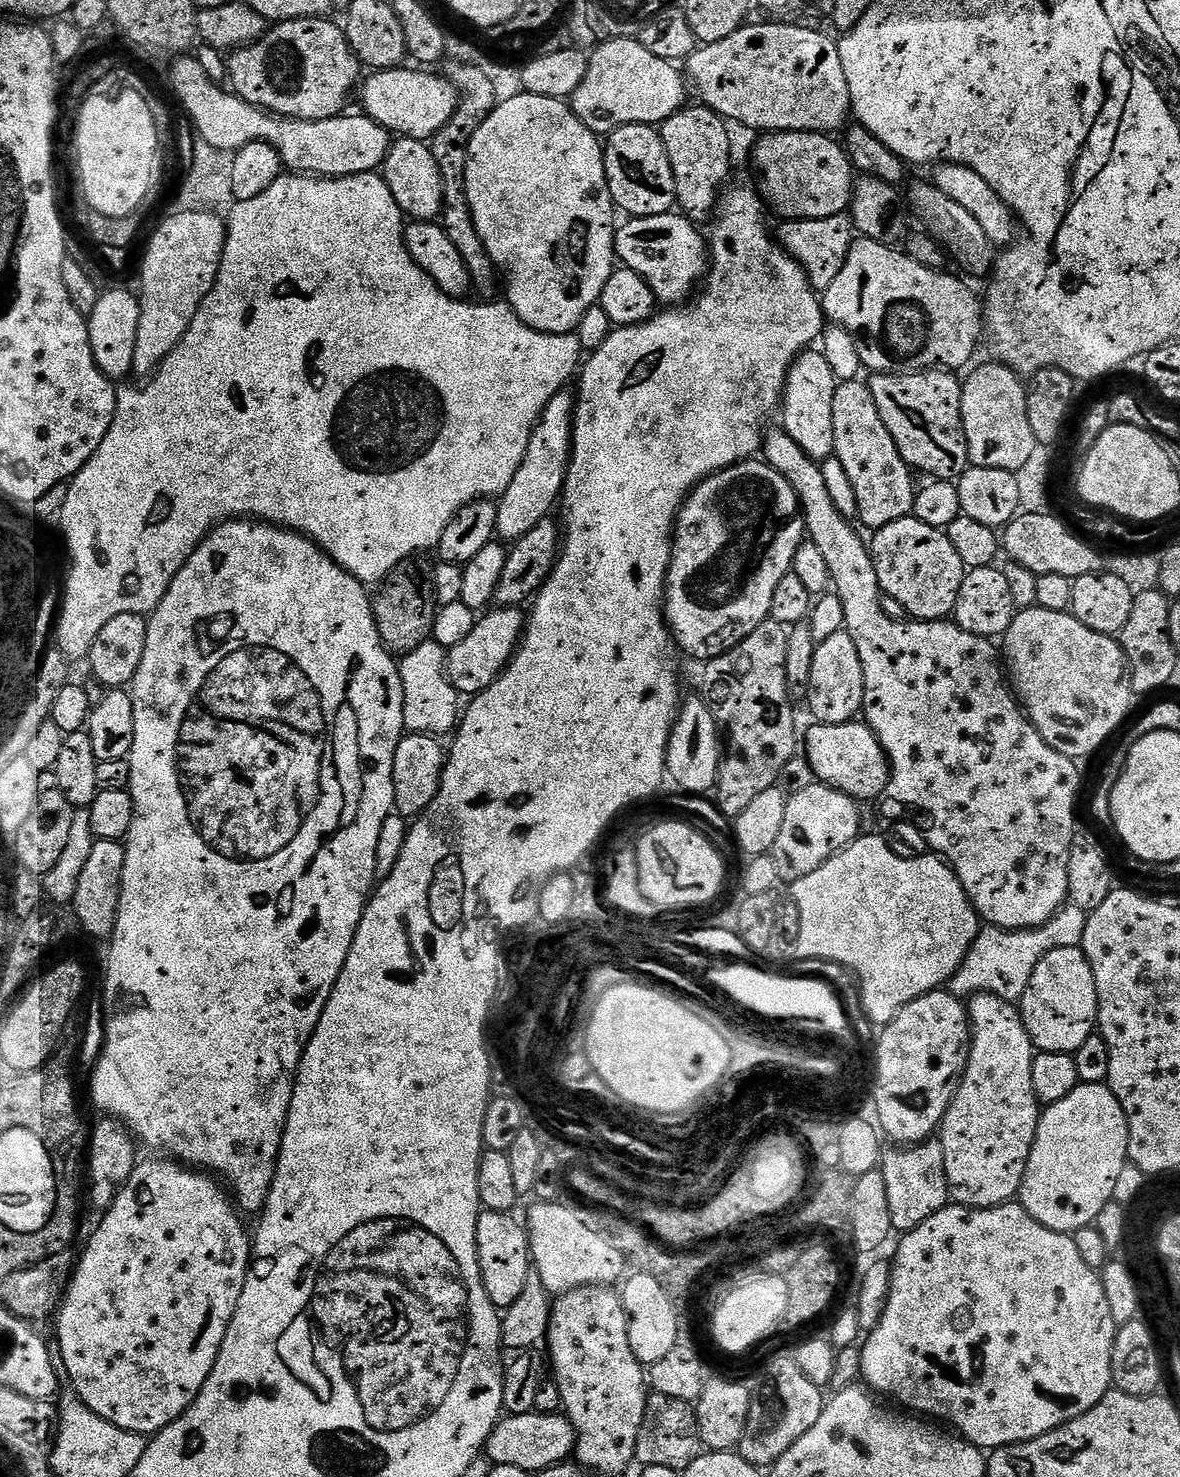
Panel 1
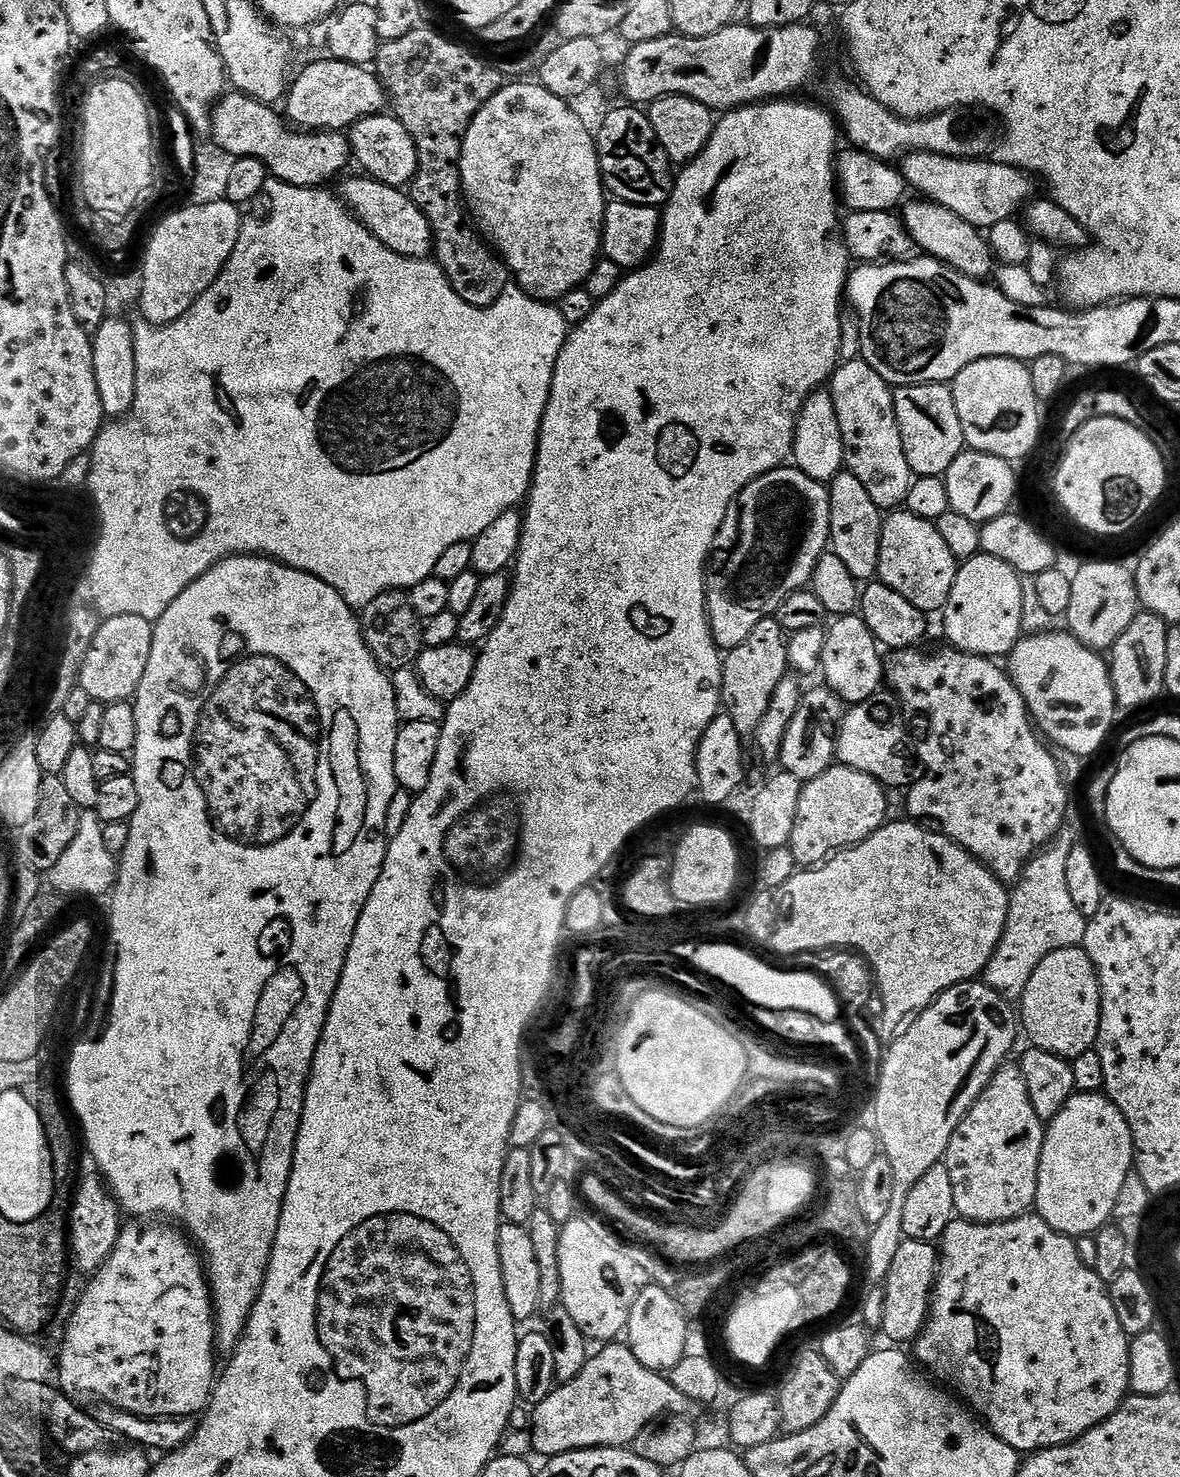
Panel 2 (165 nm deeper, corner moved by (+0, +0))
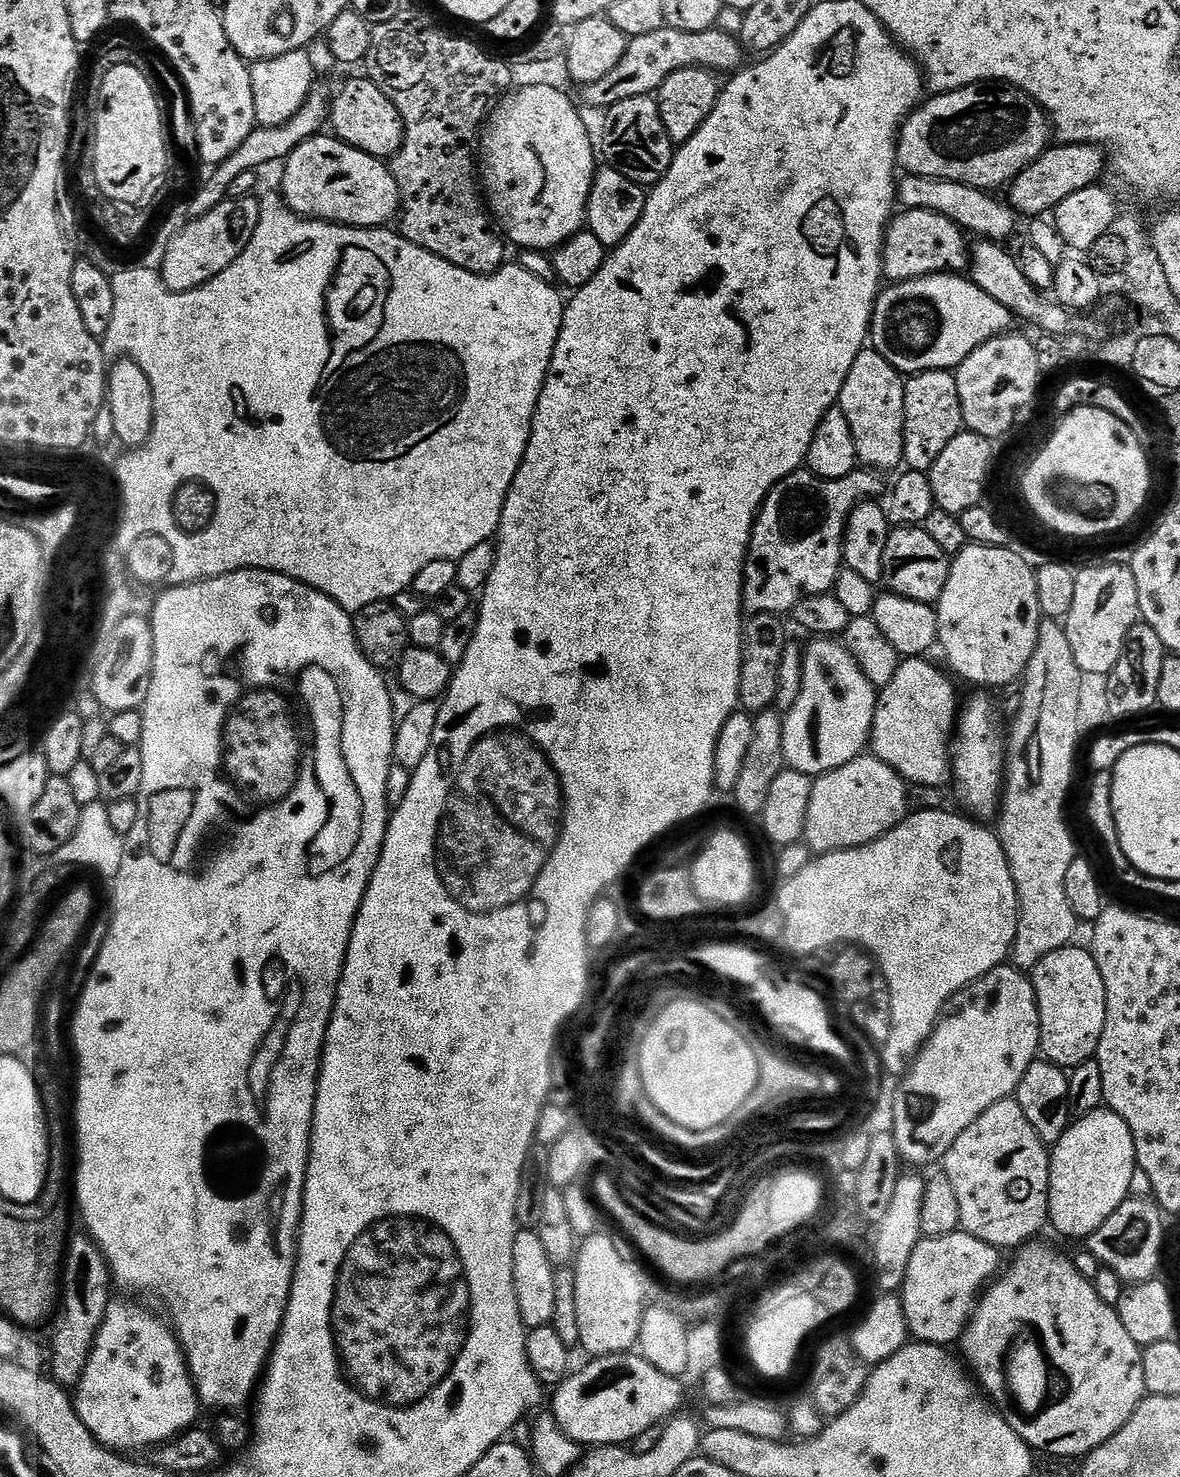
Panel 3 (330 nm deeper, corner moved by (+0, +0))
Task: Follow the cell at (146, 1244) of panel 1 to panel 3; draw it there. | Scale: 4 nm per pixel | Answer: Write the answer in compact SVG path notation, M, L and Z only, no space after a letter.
M119 1298L113 1299L106 1310L106 1318L94 1338L94 1346L90 1350L90 1358L86 1362L86 1370L82 1370L82 1378L74 1386L76 1413L78 1418L82 1418L86 1430L90 1430L90 1434L99 1444L121 1454L136 1454L132 1452L138 1451L139 1448L151 1450L161 1444L167 1444L169 1440L173 1440L180 1433L186 1432L193 1427L197 1423L196 1415L202 1412L200 1397L196 1395L196 1387L192 1381L191 1374L188 1372L188 1361L184 1358L184 1350L181 1348L179 1340L176 1339L175 1331L163 1319L161 1320L156 1316L151 1316L148 1312L143 1312L136 1304L127 1304L126 1301L119 1300Z

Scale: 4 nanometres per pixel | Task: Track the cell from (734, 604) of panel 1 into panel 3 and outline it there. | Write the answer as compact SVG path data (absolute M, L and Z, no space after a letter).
M801 470L790 474L786 478L782 478L782 482L778 482L770 490L770 494L765 498L764 504L760 507L760 513L756 515L756 523L752 525L752 542L748 546L748 561L744 564L743 611L752 616L770 614L771 616L783 617L785 614L791 613L792 608L798 606L798 602L802 602L802 598L813 596L814 594L832 592L835 589L836 579L838 578L840 569L844 564L844 531L847 530L848 516L856 504L871 501L873 498L880 496L878 495L880 491L882 491L881 493L885 491L884 484L879 479L883 480L872 470L857 470L841 480L827 480L807 470Z

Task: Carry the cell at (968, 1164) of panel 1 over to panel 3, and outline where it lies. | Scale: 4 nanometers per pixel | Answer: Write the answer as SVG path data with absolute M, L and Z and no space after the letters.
M1014 1098L999 1100L990 1106L950 1146L942 1161L942 1175L950 1178L950 1187L953 1188L958 1198L958 1214L960 1215L960 1228L968 1232L974 1238L986 1242L990 1246L1001 1250L1019 1249L1021 1246L1035 1241L1036 1236L1043 1230L1048 1219L1048 1179L1050 1170L1048 1161L1049 1149L1043 1140L1026 1122L1026 1114L1022 1114L1022 1106Z

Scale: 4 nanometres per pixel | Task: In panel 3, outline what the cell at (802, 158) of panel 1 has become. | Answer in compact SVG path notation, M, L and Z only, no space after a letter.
M901 175L898 180L898 200L905 209L934 210L950 218L973 237L1008 242L1016 232L1017 213L1007 203L995 200L991 191L966 186L949 180L931 180L925 176Z

